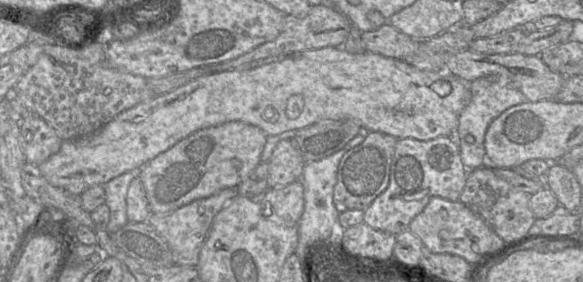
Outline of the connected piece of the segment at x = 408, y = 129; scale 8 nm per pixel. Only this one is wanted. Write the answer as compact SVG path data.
M340 47L311 49L279 57L250 69L232 69L199 76L171 92L157 95L119 113L95 134L63 140L59 151L38 167L51 185L81 195L88 188L105 184L123 173L141 170L157 155L200 129L230 121L257 126L271 136L298 130L324 119L352 119L364 131L382 132L396 139L428 141L448 137L457 131L460 114L469 100L469 85L447 70L419 70L402 60L369 51L352 54Z

